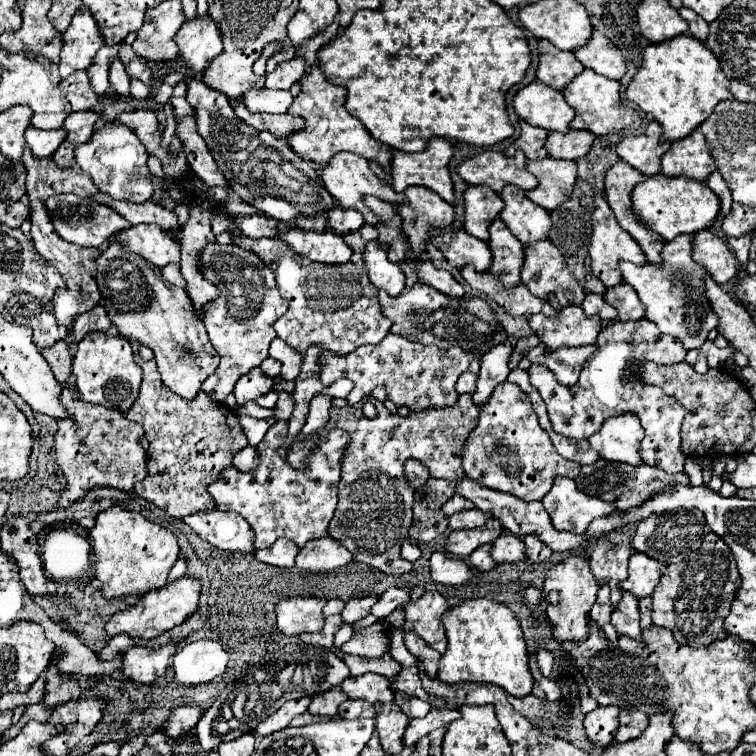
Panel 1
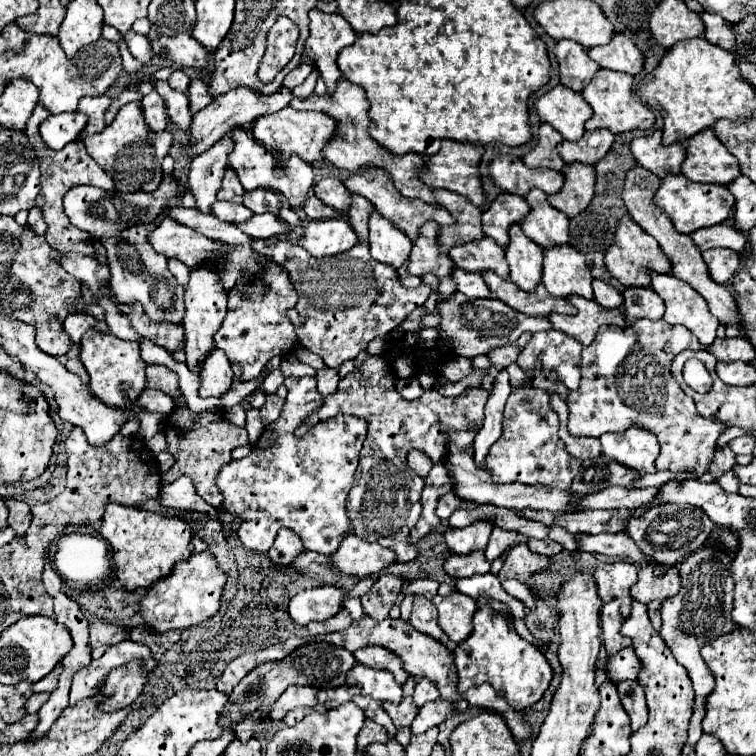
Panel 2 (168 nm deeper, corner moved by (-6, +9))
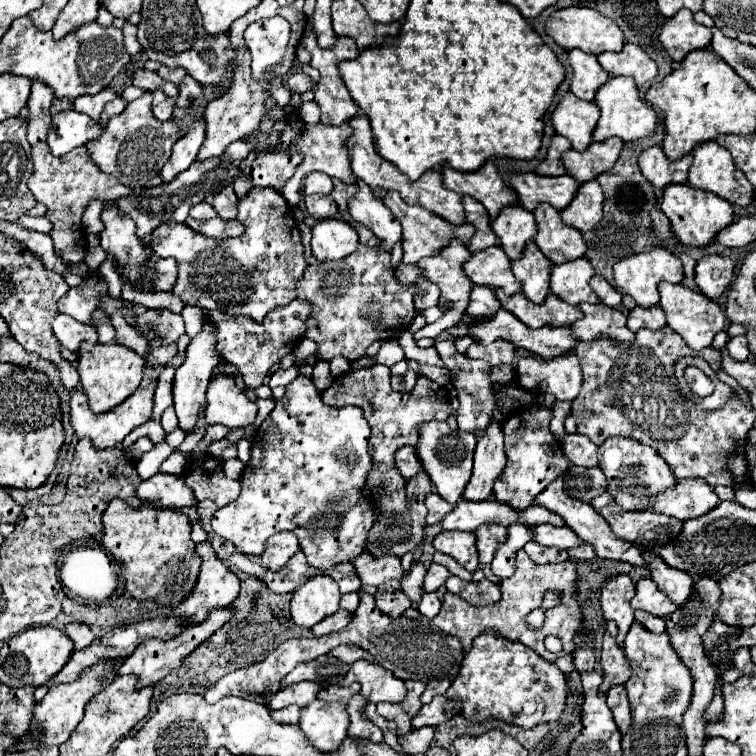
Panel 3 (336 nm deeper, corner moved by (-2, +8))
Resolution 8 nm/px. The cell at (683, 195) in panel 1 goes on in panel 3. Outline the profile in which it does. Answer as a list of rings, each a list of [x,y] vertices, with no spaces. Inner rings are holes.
[[[670,184],[670,188],[664,188],[660,208],[668,216],[672,224],[672,232],[678,236],[678,240],[684,246],[710,244],[716,232],[732,222],[732,214],[734,214],[732,204],[728,200],[722,200],[720,196],[714,196],[706,190],[696,190],[690,184]]]

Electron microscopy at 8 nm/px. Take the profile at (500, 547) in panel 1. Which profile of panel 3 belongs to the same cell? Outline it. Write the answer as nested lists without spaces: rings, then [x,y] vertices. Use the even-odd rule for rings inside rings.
[[[484,524],[482,528],[476,530],[476,546],[478,546],[478,554],[480,554],[480,564],[490,564],[498,546],[506,542],[508,530],[506,526],[500,524]]]

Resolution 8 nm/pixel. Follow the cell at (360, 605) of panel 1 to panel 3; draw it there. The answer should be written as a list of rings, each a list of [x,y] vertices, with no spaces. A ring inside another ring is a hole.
[[[388,580],[382,586],[378,586],[378,592],[374,594],[374,598],[376,598],[378,610],[390,618],[396,618],[406,608],[410,608],[410,598],[402,592],[398,580]]]

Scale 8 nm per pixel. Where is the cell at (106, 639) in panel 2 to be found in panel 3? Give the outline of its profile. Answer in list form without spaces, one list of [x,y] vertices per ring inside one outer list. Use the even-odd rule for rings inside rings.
[[[72,622],[64,628],[64,632],[70,636],[70,640],[74,642],[76,650],[88,648],[94,642],[94,632],[88,624],[80,624],[80,622]]]

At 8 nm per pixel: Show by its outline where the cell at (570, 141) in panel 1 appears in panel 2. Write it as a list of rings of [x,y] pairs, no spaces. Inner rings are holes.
[[[598,129],[598,131],[592,131],[572,143],[572,141],[562,141],[558,145],[558,153],[560,157],[564,159],[564,163],[584,163],[584,165],[594,165],[598,163],[600,159],[604,159],[610,151],[614,143],[614,133],[606,131],[606,129]]]

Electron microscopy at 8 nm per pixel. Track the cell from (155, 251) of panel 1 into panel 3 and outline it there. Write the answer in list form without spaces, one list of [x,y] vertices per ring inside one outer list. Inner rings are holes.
[[[254,186],[240,199],[236,219],[246,226],[246,232],[238,238],[222,240],[202,236],[186,224],[162,224],[152,232],[150,248],[158,256],[176,258],[178,280],[172,292],[184,304],[262,320],[272,308],[296,298],[294,284],[308,264],[304,260],[300,230],[290,204],[270,186]]]

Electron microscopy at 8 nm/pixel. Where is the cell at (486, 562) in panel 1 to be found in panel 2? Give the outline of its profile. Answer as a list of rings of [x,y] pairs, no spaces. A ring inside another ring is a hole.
[[[482,551],[470,555],[448,555],[444,561],[444,571],[450,577],[472,577],[476,573],[488,573],[490,563],[482,555]]]

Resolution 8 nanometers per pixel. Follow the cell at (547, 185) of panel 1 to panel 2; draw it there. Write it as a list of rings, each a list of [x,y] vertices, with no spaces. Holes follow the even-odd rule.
[[[572,163],[564,167],[564,179],[566,181],[562,191],[556,195],[550,195],[548,201],[552,207],[566,213],[568,217],[580,215],[592,203],[596,171],[592,165]]]

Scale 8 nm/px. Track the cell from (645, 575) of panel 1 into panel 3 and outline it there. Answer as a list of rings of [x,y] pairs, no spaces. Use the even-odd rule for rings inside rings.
[[[642,578],[636,582],[636,596],[630,604],[632,608],[640,608],[662,618],[666,618],[670,612],[678,608],[664,592],[658,590],[658,586],[650,578]]]

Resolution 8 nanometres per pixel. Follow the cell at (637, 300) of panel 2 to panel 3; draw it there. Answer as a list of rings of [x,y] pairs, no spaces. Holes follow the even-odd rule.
[[[636,306],[628,312],[628,328],[632,332],[638,332],[638,328],[652,328],[652,330],[660,330],[666,326],[666,318],[660,306],[652,306],[652,308],[642,308]]]

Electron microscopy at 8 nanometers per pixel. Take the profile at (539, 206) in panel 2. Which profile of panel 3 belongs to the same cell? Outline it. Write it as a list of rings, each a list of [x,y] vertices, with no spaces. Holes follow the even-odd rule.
[[[538,204],[534,218],[538,224],[534,242],[546,258],[550,258],[554,264],[562,264],[566,260],[584,256],[586,244],[582,240],[582,234],[576,228],[562,224],[558,210],[554,210],[550,204]]]

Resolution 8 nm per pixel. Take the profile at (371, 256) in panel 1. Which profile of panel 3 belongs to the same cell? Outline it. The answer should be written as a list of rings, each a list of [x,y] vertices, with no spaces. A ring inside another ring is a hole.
[[[358,184],[360,192],[348,204],[348,214],[358,224],[366,226],[378,240],[380,250],[392,250],[396,242],[400,242],[400,224],[394,220],[392,212],[372,194],[368,184]]]

